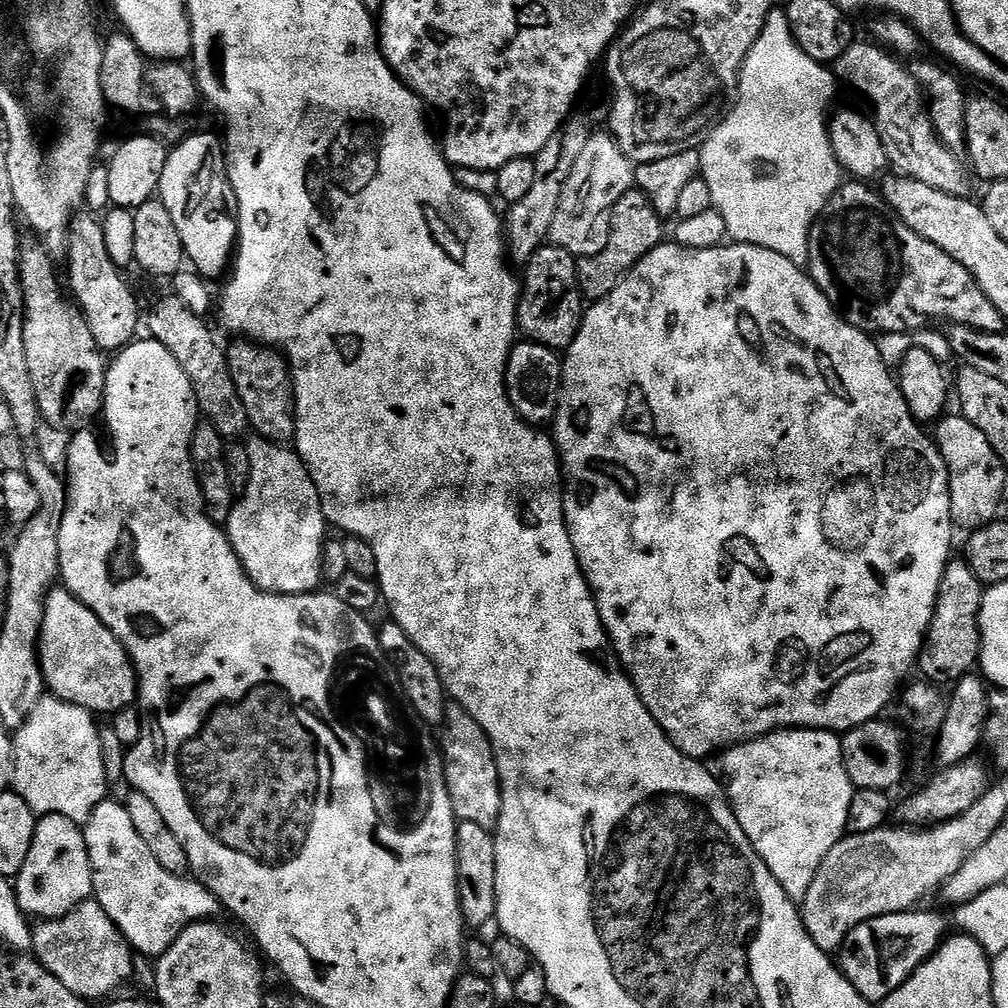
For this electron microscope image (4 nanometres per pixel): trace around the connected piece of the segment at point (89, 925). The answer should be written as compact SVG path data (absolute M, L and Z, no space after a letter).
M94 898L62 918L37 923L32 930L32 952L70 994L78 994L78 998L89 1002L107 1001L132 976L134 949Z

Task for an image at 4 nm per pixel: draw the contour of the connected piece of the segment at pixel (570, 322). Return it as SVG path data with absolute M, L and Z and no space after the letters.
M545 246L528 259L522 272L518 328L529 341L553 350L566 350L574 342L584 319L586 301L580 295L577 257L566 250Z

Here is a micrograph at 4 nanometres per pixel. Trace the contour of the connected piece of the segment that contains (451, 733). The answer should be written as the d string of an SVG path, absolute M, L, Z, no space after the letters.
M459 706L447 709L443 725L442 767L444 785L448 788L450 802L454 806L457 821L474 822L474 826L495 829L502 814L502 790L500 775L494 758L494 749L487 734L474 722L474 718Z

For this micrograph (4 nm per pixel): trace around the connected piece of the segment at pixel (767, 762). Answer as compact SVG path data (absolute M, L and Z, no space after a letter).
M786 728L757 740L747 740L745 744L736 744L718 756L718 776L732 812L738 818L738 826L742 826L746 838L750 838L750 846L754 846L758 858L766 862L770 874L778 878L782 890L797 902L806 898L822 862L848 832L854 789L850 774L846 774L840 742L837 733L827 732L825 728Z

